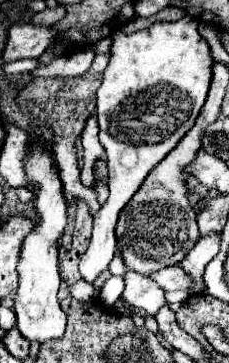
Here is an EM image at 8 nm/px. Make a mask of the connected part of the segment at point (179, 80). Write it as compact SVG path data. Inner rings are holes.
M183 17L179 21L159 21L159 23L153 23L151 27L147 29L141 29L137 33L123 33L123 31L117 31L117 35L113 35L113 47L111 47L111 59L109 59L109 65L103 73L103 83L97 91L97 119L99 119L99 141L101 145L105 147L105 155L107 155L107 167L109 167L109 199L107 203L101 207L101 211L95 215L95 223L93 223L93 237L91 237L91 243L89 243L89 249L85 251L81 263L79 263L79 271L81 271L81 277L87 281L87 283L93 283L103 271L109 269L109 263L113 259L113 253L115 253L115 223L117 223L117 217L121 213L121 209L129 203L129 199L135 195L135 191L141 187L141 183L145 181L145 177L165 159L165 155L183 139L183 135L193 127L205 99L207 99L207 91L209 91L209 83L211 83L211 65L213 65L213 57L211 57L211 51L209 51L209 45L207 41L199 35L197 31L197 19L195 17Z

